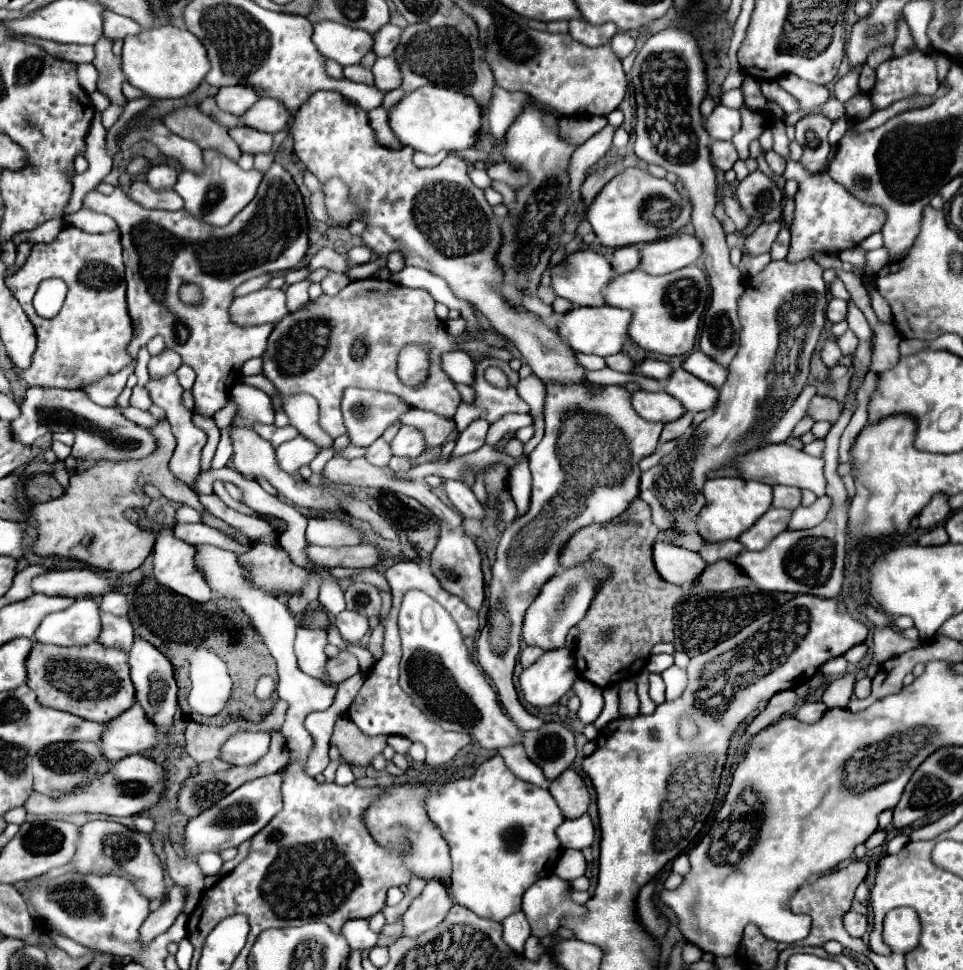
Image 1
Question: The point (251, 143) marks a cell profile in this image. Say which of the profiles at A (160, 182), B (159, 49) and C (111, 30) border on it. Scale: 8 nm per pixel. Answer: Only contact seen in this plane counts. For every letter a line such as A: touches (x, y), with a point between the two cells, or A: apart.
A: apart
B: apart
C: apart

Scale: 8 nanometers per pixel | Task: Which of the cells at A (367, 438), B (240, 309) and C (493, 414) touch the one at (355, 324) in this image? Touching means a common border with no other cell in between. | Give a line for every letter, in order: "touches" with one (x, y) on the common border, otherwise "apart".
A: touches (372, 389)
B: touches (281, 317)
C: touches (457, 409)

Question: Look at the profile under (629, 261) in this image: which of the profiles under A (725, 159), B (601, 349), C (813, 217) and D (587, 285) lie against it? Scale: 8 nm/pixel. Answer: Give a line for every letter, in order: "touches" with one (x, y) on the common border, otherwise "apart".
A: apart
B: apart
C: apart
D: touches (611, 266)

